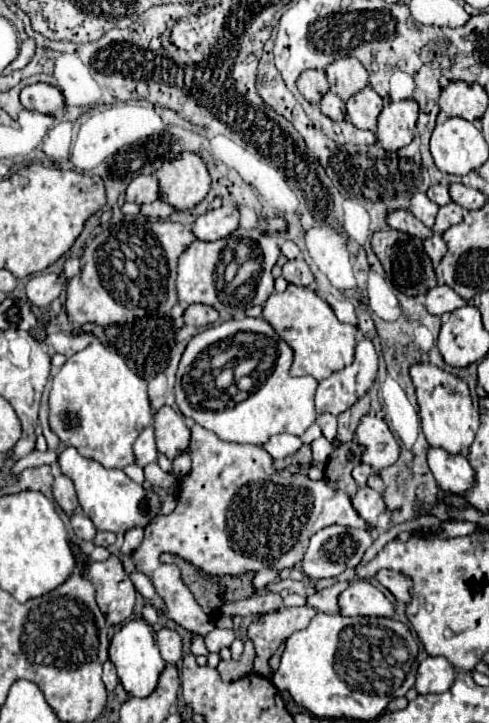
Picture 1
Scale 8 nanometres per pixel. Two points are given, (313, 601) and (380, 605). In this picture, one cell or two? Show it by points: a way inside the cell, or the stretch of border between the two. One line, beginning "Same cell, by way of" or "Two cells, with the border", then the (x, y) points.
Two cells, with the border (339, 613), (340, 607), (338, 604), (338, 598), (342, 595), (342, 592), (346, 591), (346, 588), (348, 588), (349, 584)

